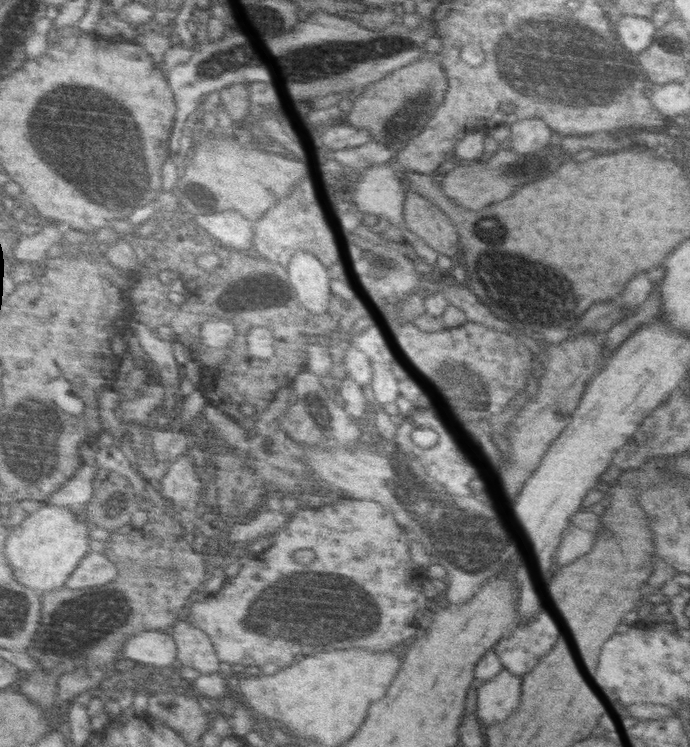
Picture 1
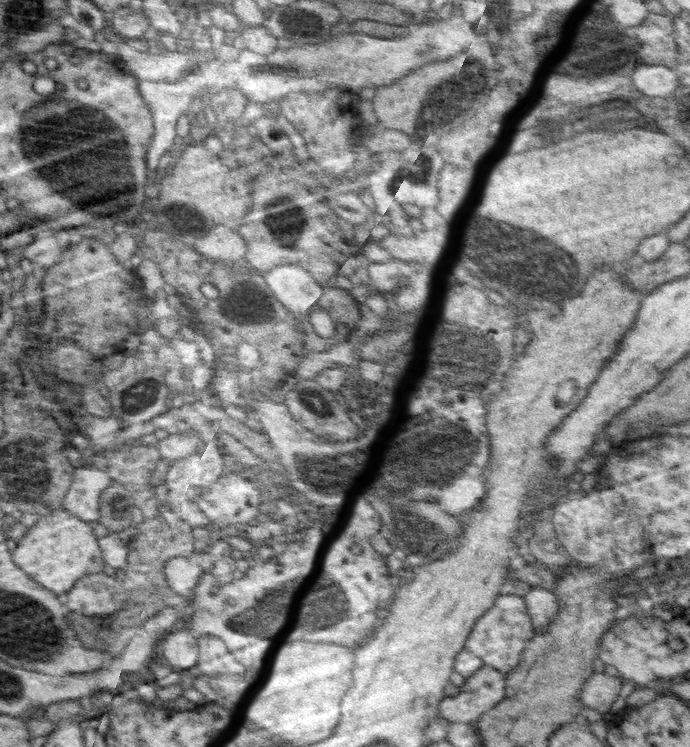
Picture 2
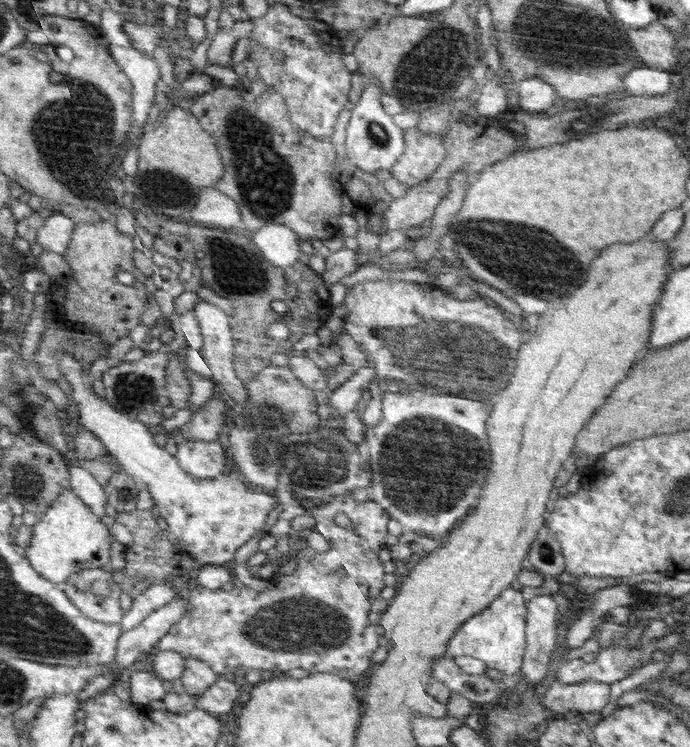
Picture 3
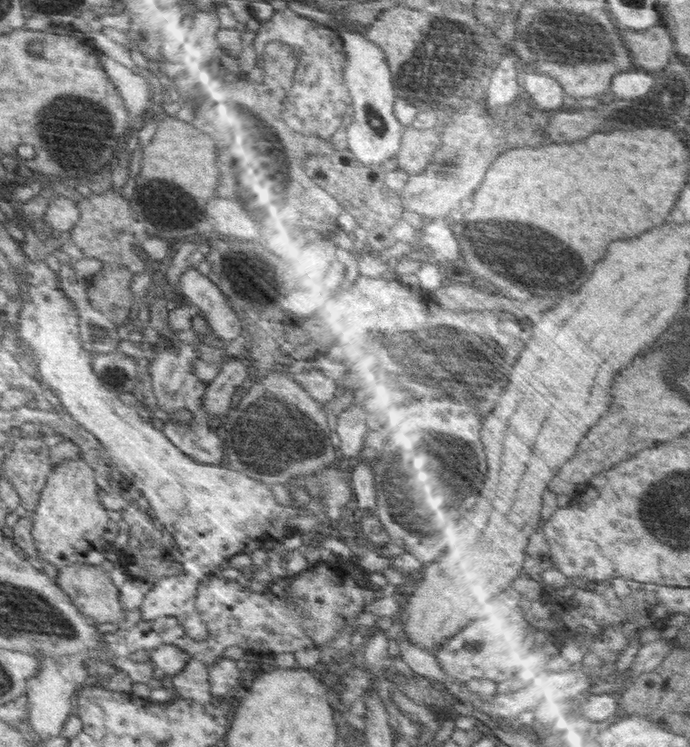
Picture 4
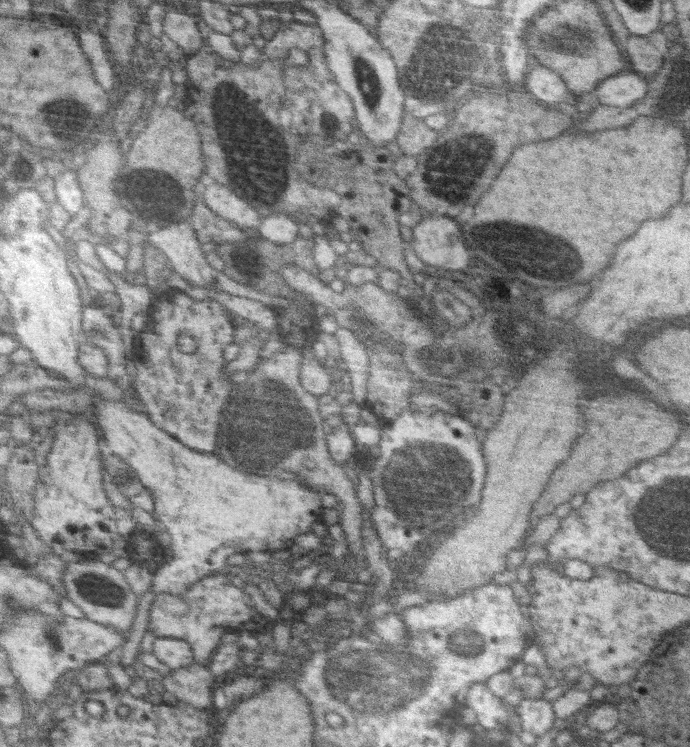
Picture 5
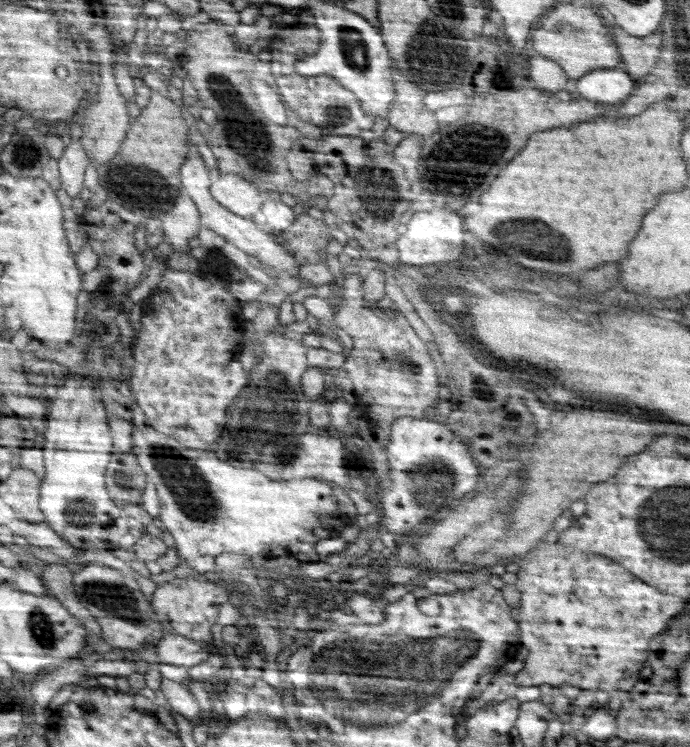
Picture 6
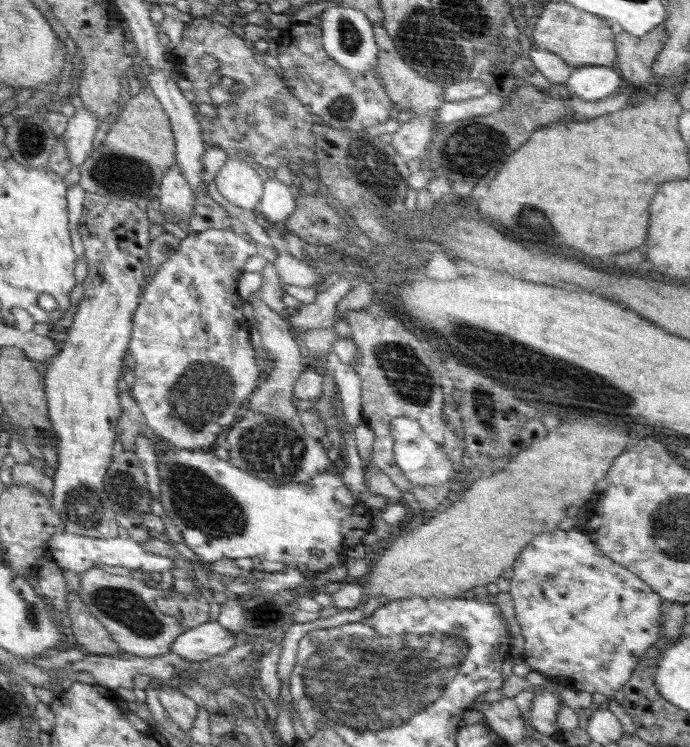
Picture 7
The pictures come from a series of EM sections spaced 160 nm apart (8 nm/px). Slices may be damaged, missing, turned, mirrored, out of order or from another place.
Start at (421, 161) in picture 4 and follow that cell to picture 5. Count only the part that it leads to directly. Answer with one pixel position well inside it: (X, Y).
(414, 137)

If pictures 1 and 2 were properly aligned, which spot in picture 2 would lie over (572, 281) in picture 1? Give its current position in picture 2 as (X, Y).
(573, 258)

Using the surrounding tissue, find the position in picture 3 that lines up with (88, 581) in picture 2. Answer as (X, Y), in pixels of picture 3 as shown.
(87, 578)

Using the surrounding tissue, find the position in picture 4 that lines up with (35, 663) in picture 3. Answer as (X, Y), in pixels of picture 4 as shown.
(31, 656)

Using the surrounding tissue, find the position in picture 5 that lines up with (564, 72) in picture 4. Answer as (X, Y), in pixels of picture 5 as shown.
(567, 78)

